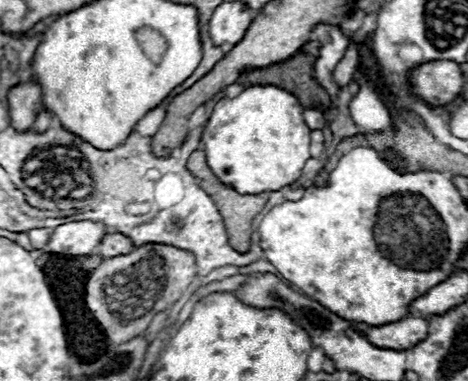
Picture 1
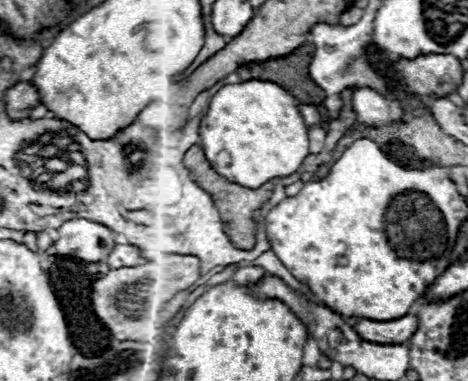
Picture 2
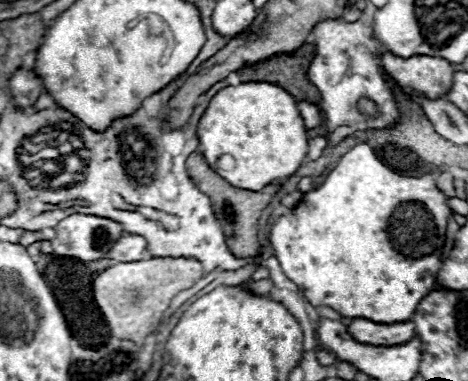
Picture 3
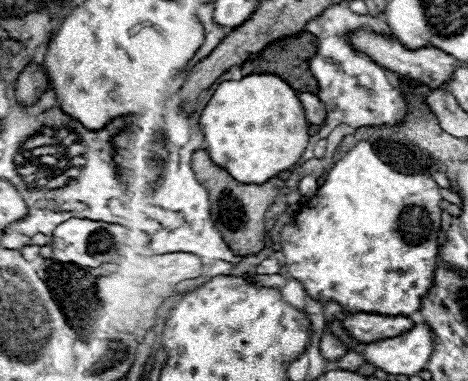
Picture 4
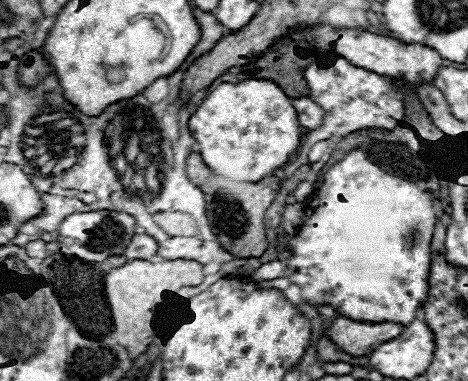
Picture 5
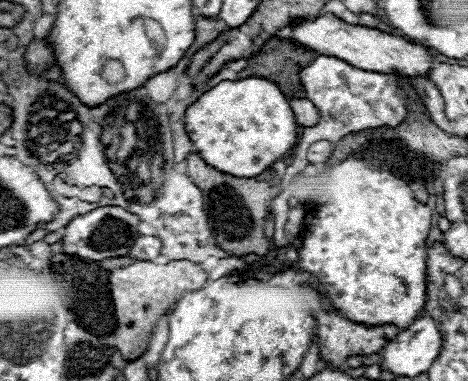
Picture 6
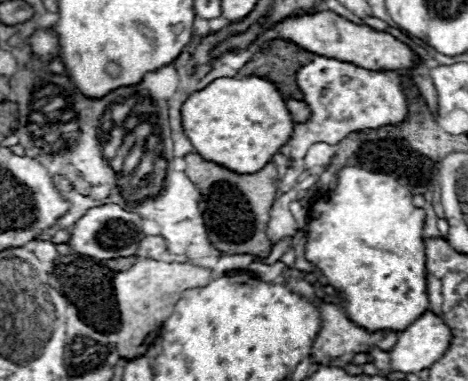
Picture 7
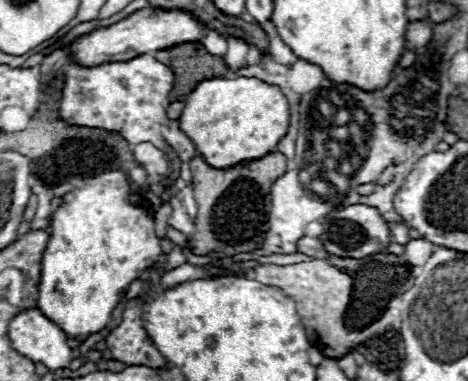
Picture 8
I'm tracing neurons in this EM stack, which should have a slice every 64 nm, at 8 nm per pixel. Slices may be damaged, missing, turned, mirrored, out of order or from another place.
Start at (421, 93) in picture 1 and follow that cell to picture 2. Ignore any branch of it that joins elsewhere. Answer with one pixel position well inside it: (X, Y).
(433, 76)

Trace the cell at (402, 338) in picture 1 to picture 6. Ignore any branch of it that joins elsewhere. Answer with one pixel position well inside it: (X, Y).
(339, 338)

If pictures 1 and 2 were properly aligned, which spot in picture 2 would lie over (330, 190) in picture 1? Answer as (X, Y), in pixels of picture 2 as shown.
(335, 181)

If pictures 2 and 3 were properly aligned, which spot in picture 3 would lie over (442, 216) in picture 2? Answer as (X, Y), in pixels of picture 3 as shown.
(438, 219)

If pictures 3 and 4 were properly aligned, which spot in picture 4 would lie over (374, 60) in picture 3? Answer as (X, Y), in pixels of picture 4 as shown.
(379, 55)

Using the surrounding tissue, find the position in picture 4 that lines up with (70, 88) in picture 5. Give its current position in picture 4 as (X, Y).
(71, 95)

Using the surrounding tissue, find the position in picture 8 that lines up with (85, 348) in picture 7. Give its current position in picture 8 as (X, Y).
(382, 348)

